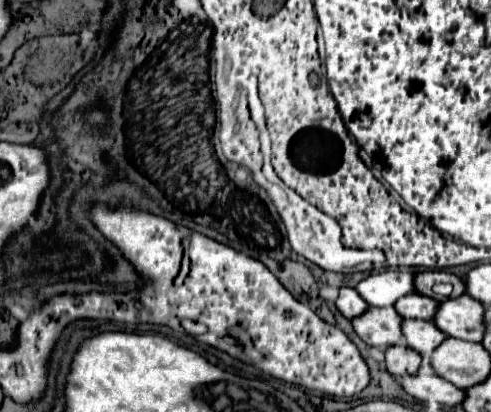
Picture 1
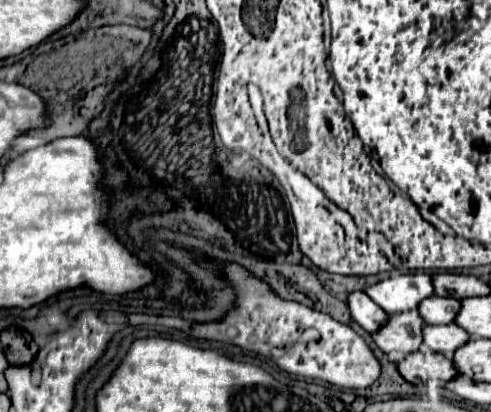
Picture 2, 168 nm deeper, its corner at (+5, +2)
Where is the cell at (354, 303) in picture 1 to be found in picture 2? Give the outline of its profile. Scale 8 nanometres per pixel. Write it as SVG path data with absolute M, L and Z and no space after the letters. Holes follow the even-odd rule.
M352 292L348 298L348 306L352 320L358 322L366 332L376 332L388 320L388 314L376 302L372 302L366 292Z

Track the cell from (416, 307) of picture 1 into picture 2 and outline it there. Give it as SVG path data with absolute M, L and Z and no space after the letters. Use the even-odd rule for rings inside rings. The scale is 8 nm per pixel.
M434 296L434 298L428 298L426 302L422 302L422 306L418 306L418 310L428 324L452 324L458 316L460 300Z

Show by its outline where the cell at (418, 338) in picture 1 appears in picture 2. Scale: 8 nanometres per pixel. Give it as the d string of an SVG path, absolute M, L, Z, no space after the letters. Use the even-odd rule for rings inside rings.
M446 324L446 326L426 326L426 338L424 344L440 354L446 354L452 358L452 354L464 346L470 340L470 334L460 328L458 324Z

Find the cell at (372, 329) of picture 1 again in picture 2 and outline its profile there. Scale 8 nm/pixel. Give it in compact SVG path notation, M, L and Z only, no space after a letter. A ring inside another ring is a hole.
M418 310L412 312L402 312L396 316L390 316L390 322L378 330L378 334L372 334L374 342L378 348L386 354L390 352L402 352L402 354L412 354L420 350L424 342L424 320Z

